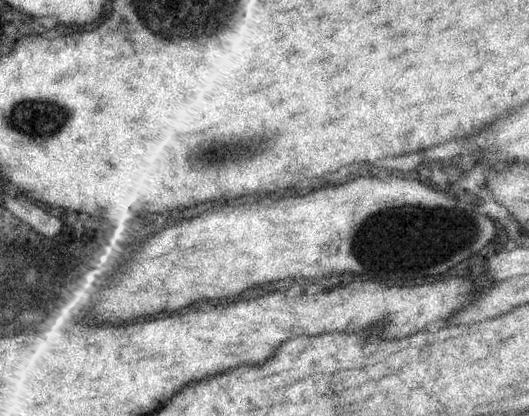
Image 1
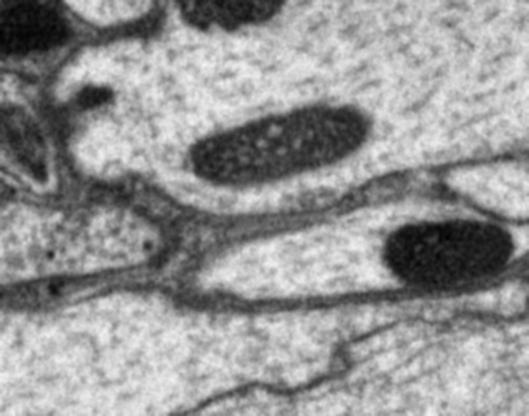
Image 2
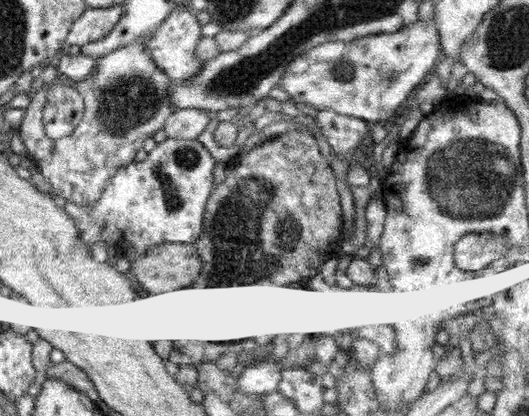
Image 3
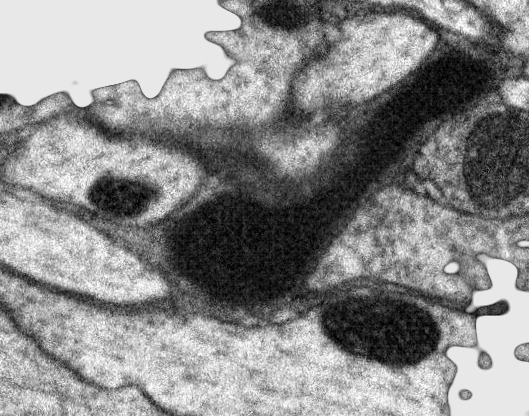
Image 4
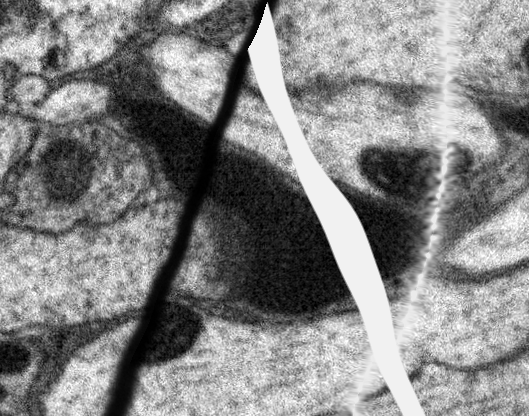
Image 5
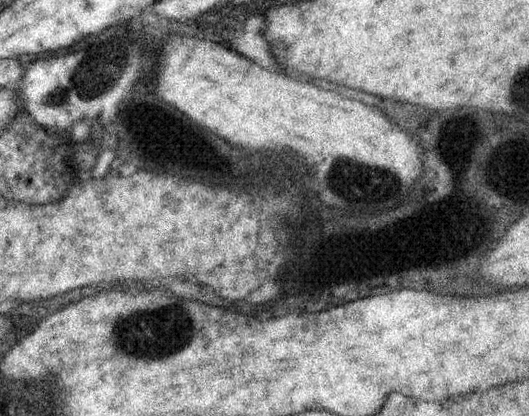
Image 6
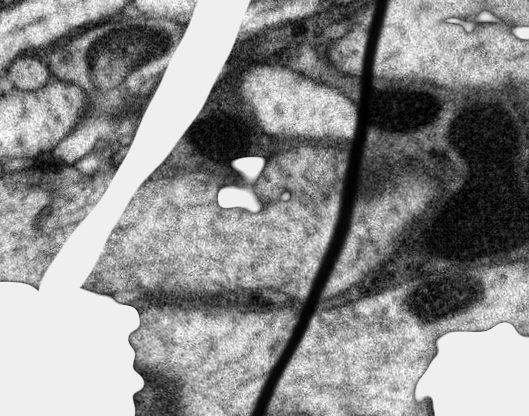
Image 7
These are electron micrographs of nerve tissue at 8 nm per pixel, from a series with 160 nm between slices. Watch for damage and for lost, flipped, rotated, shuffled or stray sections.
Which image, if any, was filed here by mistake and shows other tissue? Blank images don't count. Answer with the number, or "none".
3

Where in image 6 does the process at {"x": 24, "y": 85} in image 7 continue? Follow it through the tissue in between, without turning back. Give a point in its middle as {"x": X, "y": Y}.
{"x": 6, "y": 73}

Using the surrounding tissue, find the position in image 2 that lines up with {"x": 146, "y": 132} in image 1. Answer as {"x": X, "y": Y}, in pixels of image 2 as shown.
{"x": 172, "y": 118}

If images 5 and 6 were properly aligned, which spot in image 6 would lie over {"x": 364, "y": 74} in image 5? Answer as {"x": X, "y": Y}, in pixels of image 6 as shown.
{"x": 349, "y": 90}

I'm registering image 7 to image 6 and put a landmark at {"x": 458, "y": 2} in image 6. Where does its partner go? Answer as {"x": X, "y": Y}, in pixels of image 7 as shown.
{"x": 472, "y": 0}

